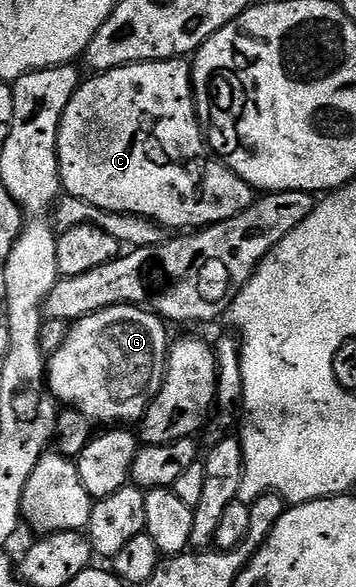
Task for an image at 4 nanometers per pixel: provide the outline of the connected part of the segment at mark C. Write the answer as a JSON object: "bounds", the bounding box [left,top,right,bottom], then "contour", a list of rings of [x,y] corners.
{"bounds":[57,57,257,233],"contour":[[[180,57],[178,59],[156,59],[153,63],[127,63],[123,67],[112,67],[109,71],[104,71],[102,73],[95,73],[90,76],[92,79],[84,78],[80,82],[79,88],[73,93],[73,97],[69,101],[69,105],[65,105],[65,113],[61,117],[61,125],[59,126],[59,136],[57,137],[57,149],[59,150],[59,176],[63,179],[62,190],[66,194],[77,197],[81,201],[85,201],[89,205],[93,205],[98,209],[98,211],[112,211],[113,213],[121,213],[122,215],[139,215],[142,219],[150,219],[159,224],[160,227],[164,229],[170,229],[172,227],[172,232],[183,233],[188,229],[202,229],[205,227],[211,227],[214,223],[220,223],[221,221],[229,221],[233,217],[237,217],[245,209],[249,209],[249,205],[255,202],[257,195],[252,187],[247,184],[241,177],[237,177],[235,171],[230,171],[227,168],[226,162],[224,160],[216,157],[211,148],[207,145],[207,140],[205,138],[205,132],[199,121],[199,111],[195,108],[195,86],[191,80],[191,63],[188,62],[186,58]]]}

